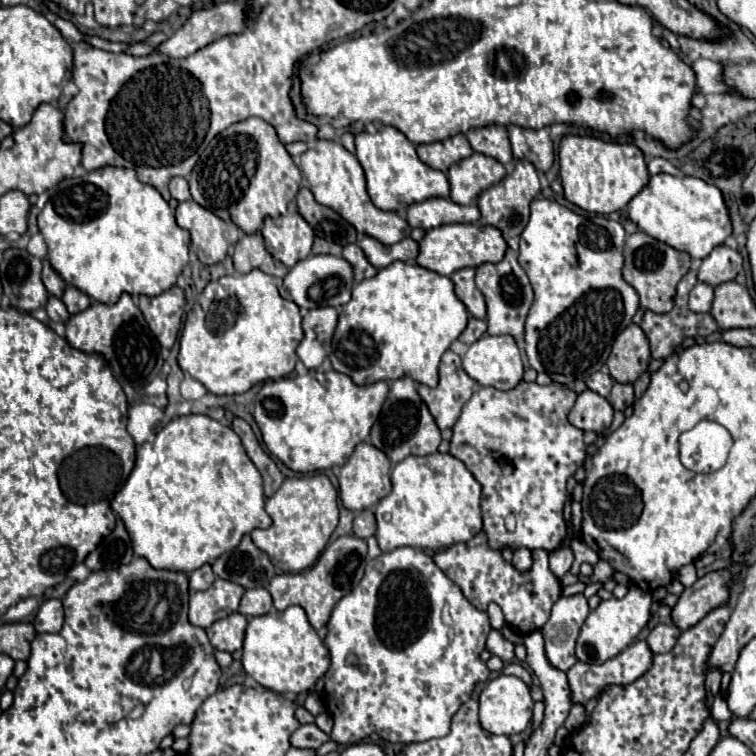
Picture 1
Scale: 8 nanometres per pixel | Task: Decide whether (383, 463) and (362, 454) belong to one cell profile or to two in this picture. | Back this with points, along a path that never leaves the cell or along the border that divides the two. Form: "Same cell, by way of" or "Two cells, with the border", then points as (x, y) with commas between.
Same cell, by way of (372, 459)

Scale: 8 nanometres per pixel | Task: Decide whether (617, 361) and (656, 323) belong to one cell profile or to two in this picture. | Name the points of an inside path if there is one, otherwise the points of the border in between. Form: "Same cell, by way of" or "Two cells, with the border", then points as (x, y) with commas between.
Two cells, with the border (640, 325), (640, 328), (642, 328), (642, 330), (644, 331), (644, 334), (646, 335), (646, 338), (649, 342), (649, 347), (651, 350), (651, 359)

